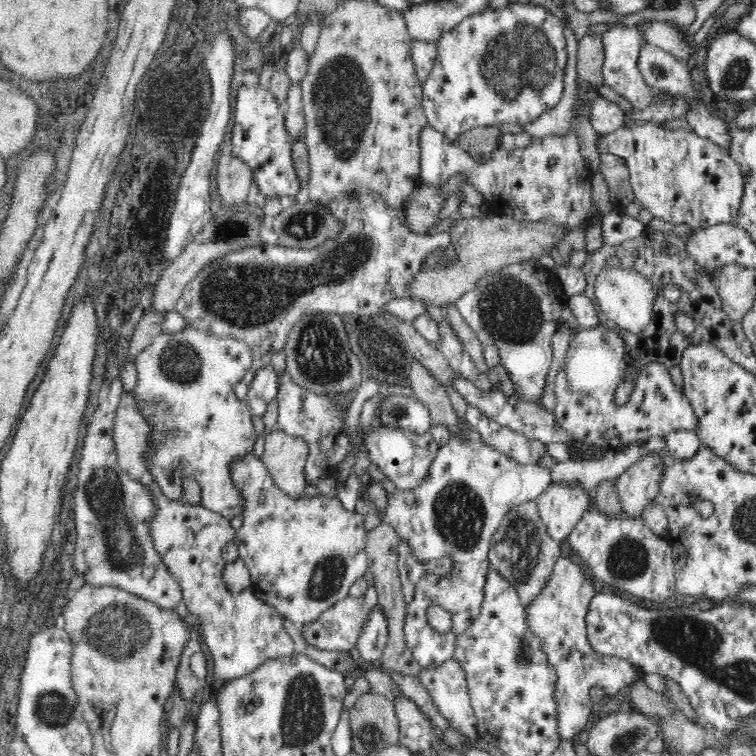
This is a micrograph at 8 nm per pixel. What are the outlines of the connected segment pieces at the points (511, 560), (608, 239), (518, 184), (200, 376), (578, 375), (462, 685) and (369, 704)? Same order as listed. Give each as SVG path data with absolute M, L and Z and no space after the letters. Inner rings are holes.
M536 500L520 502L516 507L508 509L498 530L491 536L488 561L499 570L519 592L524 606L532 602L532 598L542 590L548 574L552 572L556 561L561 557L560 542L548 534L539 513Z
M612 210L603 216L602 244L615 247L628 239L634 239L645 231L645 225L639 220L632 219L624 212Z
M578 75L566 132L528 136L526 146L516 146L510 150L497 147L490 150L488 156L473 156L427 122L418 132L419 178L428 185L436 186L444 184L454 174L465 174L472 186L482 194L491 215L510 217L518 223L553 218L567 224L578 224L588 216L593 203L590 193L591 173L580 148L576 127L578 122L588 119L588 110L597 107L599 87L600 84Z
M186 326L176 334L157 335L151 346L135 358L138 369L138 386L135 393L141 400L163 400L169 404L175 418L174 423L162 415L160 409L150 408L155 424L175 424L183 428L180 437L168 437L151 456L151 473L160 483L168 498L181 498L181 480L184 477L195 478L202 487L202 504L208 510L213 510L229 519L242 516L246 510L247 498L241 484L233 478L233 466L254 452L254 443L258 434L251 422L246 401L239 399L233 393L233 386L242 380L246 368L250 366L251 351L246 344L229 338L215 337L207 331Z
M606 322L572 336L564 366L556 370L552 388L558 399L556 420L572 438L584 442L614 449L651 436L667 437L674 431L699 431L699 417L685 392L672 382L669 367L642 357L628 357L624 338ZM626 379L631 380L632 390L624 403L618 403L617 390Z
M450 659L437 669L423 669L419 678L430 691L441 713L452 721L453 728L466 734L470 740L478 739L476 719L474 719L474 713L472 713L470 697L466 693L466 679L460 663L456 659Z
M365 693L346 714L353 741L353 753L367 754L399 744L399 720L394 703L387 696Z

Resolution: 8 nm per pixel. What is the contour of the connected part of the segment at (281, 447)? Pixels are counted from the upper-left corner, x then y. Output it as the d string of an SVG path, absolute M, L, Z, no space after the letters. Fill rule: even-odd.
M274 429L265 438L260 459L266 465L274 484L291 499L305 496L307 485L304 466L309 455L308 443L284 431Z

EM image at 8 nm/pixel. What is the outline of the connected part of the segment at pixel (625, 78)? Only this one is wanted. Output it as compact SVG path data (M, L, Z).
M612 23L608 30L601 34L604 51L604 61L601 67L601 84L610 86L618 94L625 97L635 107L635 110L642 110L650 105L653 98L653 88L645 83L641 73L637 68L638 50L644 42L642 31L633 27L627 28L625 25Z

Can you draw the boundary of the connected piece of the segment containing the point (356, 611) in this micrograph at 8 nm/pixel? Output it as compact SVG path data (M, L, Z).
M373 587L367 590L364 598L352 599L348 596L324 610L324 612L320 612L314 620L297 625L301 628L300 636L307 646L314 646L318 650L348 651L358 640L358 634L362 630L362 624L366 622L368 610L377 603L377 592Z

